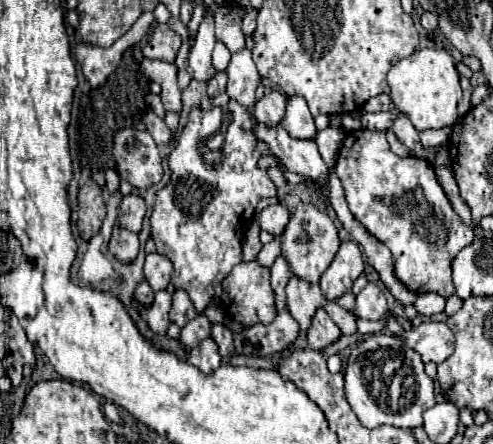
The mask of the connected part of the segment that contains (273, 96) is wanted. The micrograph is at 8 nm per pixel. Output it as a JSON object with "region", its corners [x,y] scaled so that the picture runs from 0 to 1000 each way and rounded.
{"region":[[[548,205],[540,209],[527,227],[519,227],[515,241],[515,264],[535,277],[540,286],[556,286],[572,277],[572,259],[576,259],[576,218],[564,205]]]}

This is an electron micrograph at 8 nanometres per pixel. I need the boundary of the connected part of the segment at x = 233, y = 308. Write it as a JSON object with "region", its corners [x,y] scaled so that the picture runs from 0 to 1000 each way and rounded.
{"region":[[[523,583],[503,588],[503,592],[499,588],[483,592],[467,610],[467,619],[450,633],[450,651],[454,651],[454,660],[450,660],[446,673],[450,678],[467,678],[458,705],[467,714],[487,714],[487,727],[495,736],[511,736],[519,727],[544,732],[544,727],[556,723],[564,696],[560,696],[560,682],[556,682],[556,651],[548,646],[548,606],[544,601],[531,601],[523,592]]]}

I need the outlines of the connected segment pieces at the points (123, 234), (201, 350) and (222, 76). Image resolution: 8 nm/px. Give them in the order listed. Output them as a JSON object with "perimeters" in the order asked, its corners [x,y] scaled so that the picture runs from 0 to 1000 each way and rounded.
{"perimeters":[[[[235,511],[227,520],[227,538],[219,547],[219,561],[243,592],[268,592],[280,574],[280,529]]],[[[414,764],[398,786],[385,791],[385,804],[381,804],[381,818],[394,822],[398,831],[406,831],[410,840],[430,840],[446,827],[450,818],[450,804],[442,795],[442,777],[434,773],[434,764]]],[[[454,160],[442,162],[426,182],[420,185],[422,218],[438,218],[446,209],[454,209],[460,196],[460,169]]]]}

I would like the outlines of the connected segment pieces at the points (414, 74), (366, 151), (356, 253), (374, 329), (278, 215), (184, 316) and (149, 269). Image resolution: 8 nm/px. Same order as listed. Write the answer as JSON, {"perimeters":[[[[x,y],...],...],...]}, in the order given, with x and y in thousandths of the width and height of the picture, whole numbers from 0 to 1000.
{"perimeters":[[[[852,110],[832,128],[811,133],[783,169],[791,191],[791,223],[799,245],[819,255],[848,295],[892,291],[921,282],[929,268],[925,232],[937,218],[933,169],[917,128],[901,110]]],[[[726,291],[726,295],[702,300],[698,322],[682,354],[677,385],[694,408],[714,484],[746,516],[746,525],[755,525],[795,565],[803,624],[840,660],[880,655],[880,660],[892,660],[897,669],[921,664],[913,592],[925,579],[929,561],[957,547],[961,520],[945,511],[933,498],[933,489],[921,480],[901,426],[884,408],[876,367],[848,354],[807,354],[791,340],[791,327],[775,295]]],[[[694,543],[669,601],[653,615],[649,651],[665,678],[677,678],[682,669],[714,651],[714,637],[734,610],[738,610],[738,583],[726,547]]],[[[726,718],[726,750],[734,755],[759,755],[783,741],[783,723],[746,723],[746,718]]],[[[560,457],[560,462],[544,462],[540,471],[531,471],[519,484],[519,498],[523,498],[527,516],[535,516],[552,529],[572,529],[572,520],[580,516],[580,502],[588,498],[588,480],[572,457]]],[[[357,651],[349,664],[349,696],[345,696],[345,723],[357,727],[361,736],[373,736],[381,723],[389,723],[398,714],[398,696],[385,678],[385,669],[377,664],[377,655]]],[[[304,570],[296,579],[296,597],[292,597],[292,624],[304,637],[304,646],[312,655],[329,655],[345,642],[345,624],[349,624],[349,592],[329,579],[325,570]]]]}

